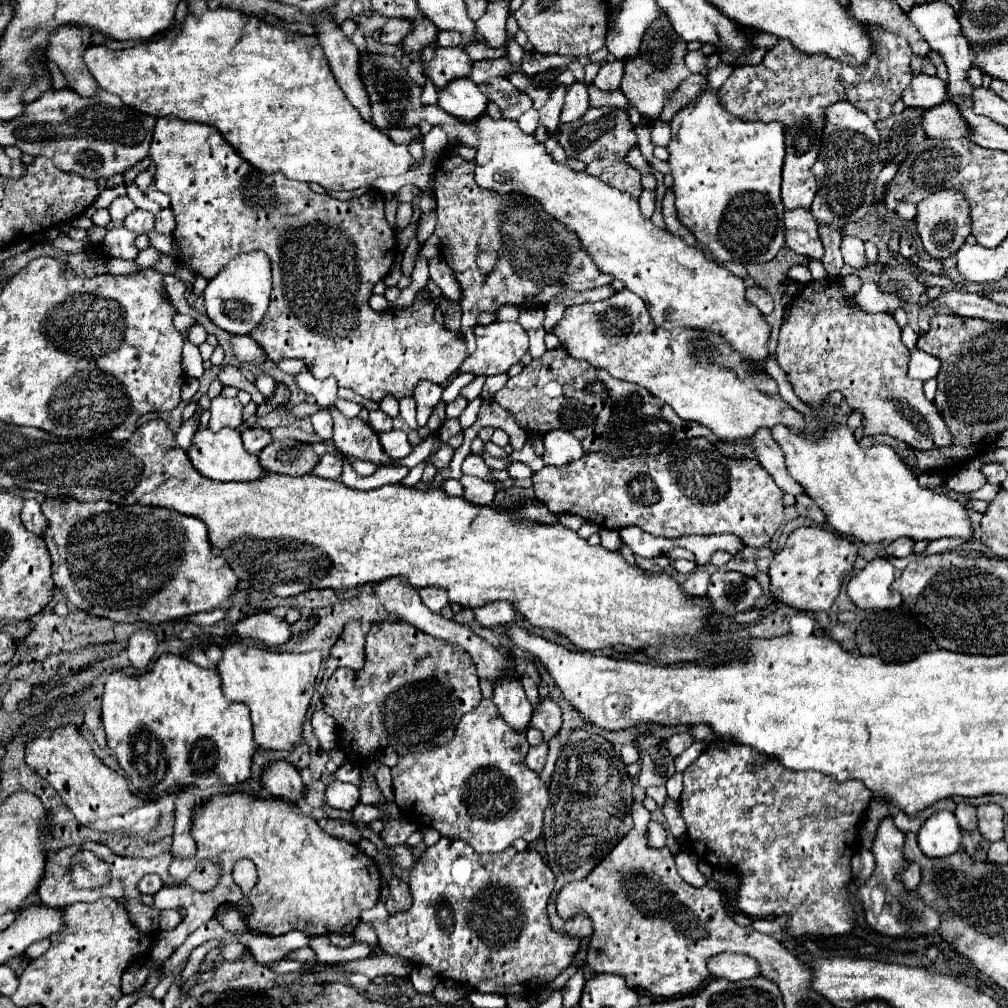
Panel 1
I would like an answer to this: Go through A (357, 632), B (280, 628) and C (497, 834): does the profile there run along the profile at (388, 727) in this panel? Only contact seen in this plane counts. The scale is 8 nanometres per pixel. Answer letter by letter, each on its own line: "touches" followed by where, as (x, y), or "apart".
A: touches (364, 660)
B: apart
C: touches (446, 742)

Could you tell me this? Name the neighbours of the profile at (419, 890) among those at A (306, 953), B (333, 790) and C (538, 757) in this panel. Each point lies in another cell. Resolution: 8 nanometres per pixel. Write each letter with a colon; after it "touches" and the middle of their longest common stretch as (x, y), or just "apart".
A: apart
B: apart
C: apart

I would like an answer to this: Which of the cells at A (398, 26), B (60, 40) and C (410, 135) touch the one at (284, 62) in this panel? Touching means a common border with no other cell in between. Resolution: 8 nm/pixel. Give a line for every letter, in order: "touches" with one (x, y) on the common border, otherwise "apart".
A: apart
B: touches (88, 68)
C: touches (394, 142)

